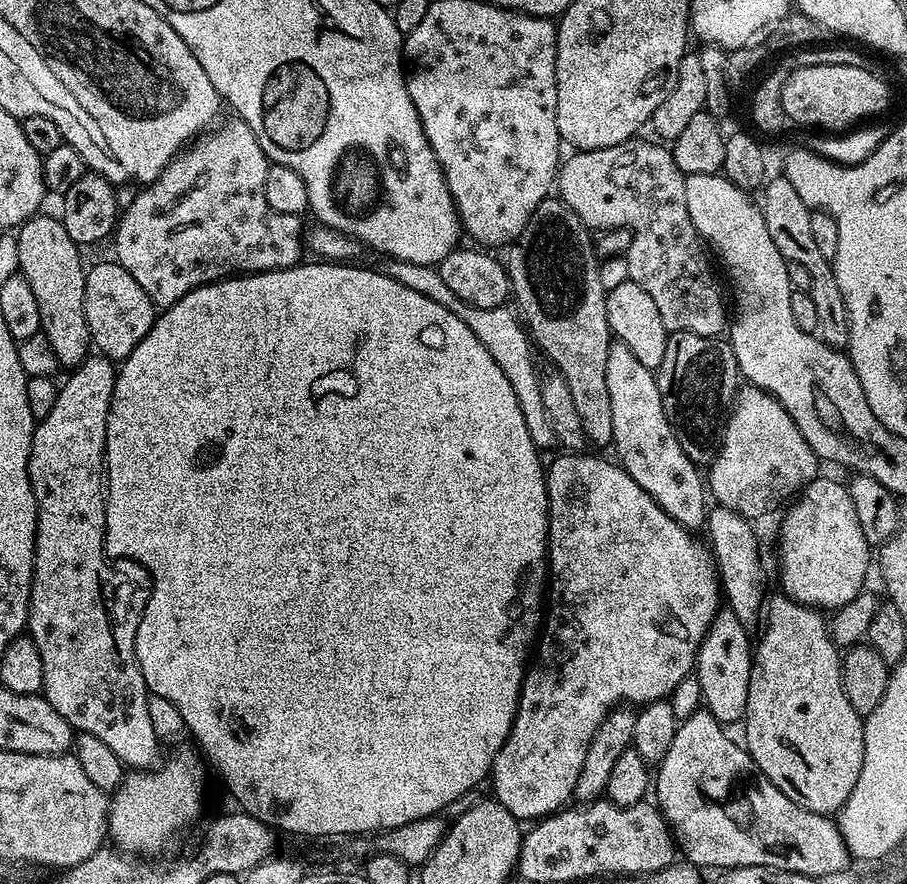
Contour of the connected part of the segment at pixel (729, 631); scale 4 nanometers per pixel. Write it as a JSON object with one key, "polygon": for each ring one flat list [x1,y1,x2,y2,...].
{"polygon":[[721,610,717,612,708,636,700,643,696,655,694,680,700,683,700,692,704,695,703,707,725,726,744,719,754,655,754,644,751,639,748,641,748,632,749,629,738,622,732,612]]}

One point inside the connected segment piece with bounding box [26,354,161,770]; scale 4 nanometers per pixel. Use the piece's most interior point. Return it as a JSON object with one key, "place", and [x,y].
{"place":[82,616]}

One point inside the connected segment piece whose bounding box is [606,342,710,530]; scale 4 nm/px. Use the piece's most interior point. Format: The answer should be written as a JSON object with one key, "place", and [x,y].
{"place":[646,446]}

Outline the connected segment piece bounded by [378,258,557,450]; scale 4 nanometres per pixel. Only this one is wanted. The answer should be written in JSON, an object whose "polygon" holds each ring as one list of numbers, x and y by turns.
{"polygon":[[391,258,385,259,383,263,378,268,382,274,394,278,394,282,402,282,402,286,415,290,417,294,422,294,422,298,430,298,430,302,438,302,442,306,446,306,446,310,450,310,458,318,462,318,462,322,466,322,466,326,470,326,470,330,474,330,478,342,482,342,486,346,486,350,490,350,494,362,498,362,498,366,506,369,510,382,514,386,514,394,522,406,522,418,526,418,526,430,530,430,530,438,536,444,537,449,555,449,557,447,556,435,550,426,550,418,546,418,546,406,542,406,540,380,532,377,532,372,528,369,532,364,534,348,517,313,508,306,475,308,469,304,463,304,454,294,454,290,450,290,450,286,446,286,446,282,442,282,439,267,431,264,415,264]]}

